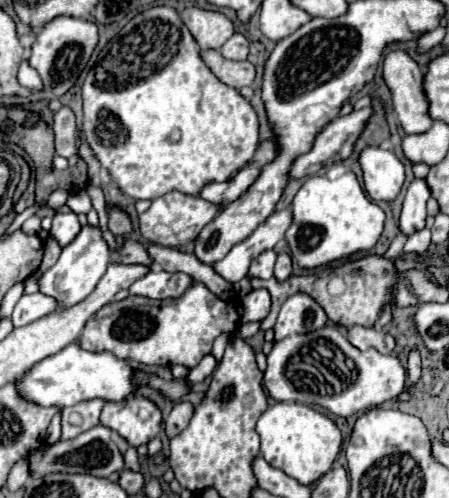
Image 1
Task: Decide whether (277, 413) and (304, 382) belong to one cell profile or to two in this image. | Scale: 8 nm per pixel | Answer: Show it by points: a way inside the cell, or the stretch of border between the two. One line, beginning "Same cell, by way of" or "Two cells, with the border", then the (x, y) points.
Two cells, with the border (276, 402), (299, 402), (300, 404), (307, 404), (308, 406), (319, 408), (320, 410), (327, 412), (334, 419)

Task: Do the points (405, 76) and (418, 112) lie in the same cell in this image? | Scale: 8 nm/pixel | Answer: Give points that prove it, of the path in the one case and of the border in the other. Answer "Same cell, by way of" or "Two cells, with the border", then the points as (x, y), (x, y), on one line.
Same cell, by way of (406, 94)

